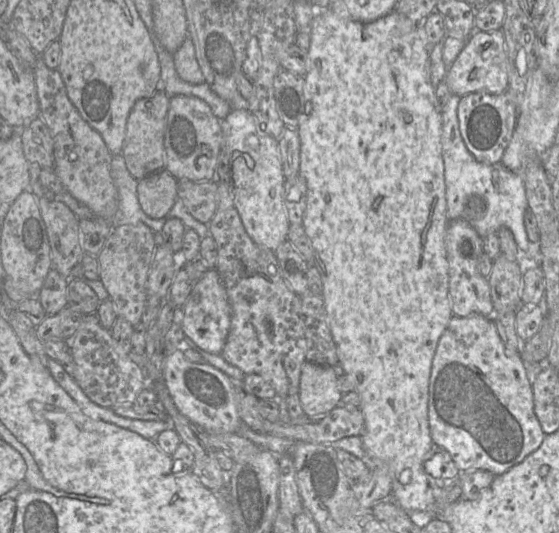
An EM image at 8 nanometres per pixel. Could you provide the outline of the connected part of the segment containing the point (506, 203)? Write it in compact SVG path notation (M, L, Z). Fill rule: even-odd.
M451 95L441 110L442 116L442 157L448 220L467 221L483 239L505 227L509 229L521 252L527 252L530 241L524 226L524 215L529 206L522 177L501 163L485 164L477 161L467 149L459 130L457 107L460 96Z

